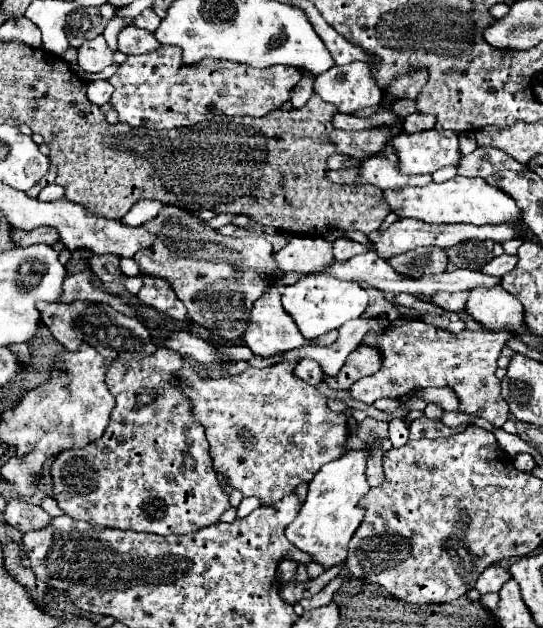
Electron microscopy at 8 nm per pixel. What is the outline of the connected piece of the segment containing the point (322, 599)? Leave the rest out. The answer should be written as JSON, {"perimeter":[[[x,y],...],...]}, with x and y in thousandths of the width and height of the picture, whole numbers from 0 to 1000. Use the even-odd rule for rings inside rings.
{"perimeter":[[[628,917],[615,920],[587,944],[573,952],[558,952],[551,960],[558,965],[562,973],[602,963],[611,957],[615,944],[624,939],[628,930],[632,930],[637,922],[637,919]]]}

